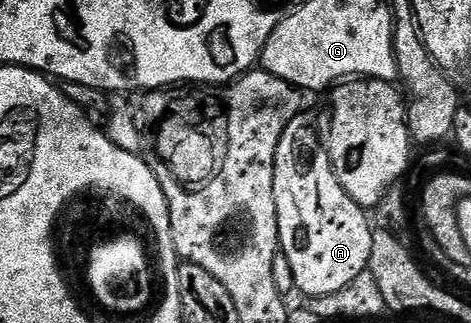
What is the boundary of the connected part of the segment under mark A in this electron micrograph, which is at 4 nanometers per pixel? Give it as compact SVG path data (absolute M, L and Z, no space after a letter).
M292 115L290 122L281 134L281 142L275 155L275 173L273 174L273 198L277 202L277 226L279 227L279 247L289 260L289 266L295 275L295 287L304 292L304 297L333 294L357 274L368 271L367 263L373 246L373 224L367 221L368 213L337 182L337 174L331 165L324 141L311 129L311 120L307 116Z

